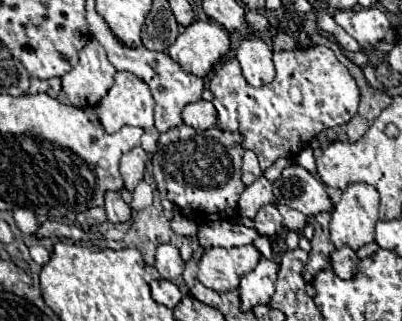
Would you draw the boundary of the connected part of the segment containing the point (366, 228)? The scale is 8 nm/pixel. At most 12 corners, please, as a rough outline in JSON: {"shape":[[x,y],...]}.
{"shape":[[350,183],[334,205],[330,239],[354,251],[374,241],[378,191]]}

